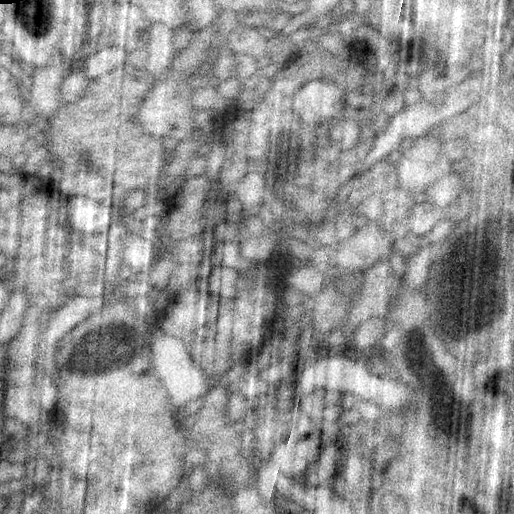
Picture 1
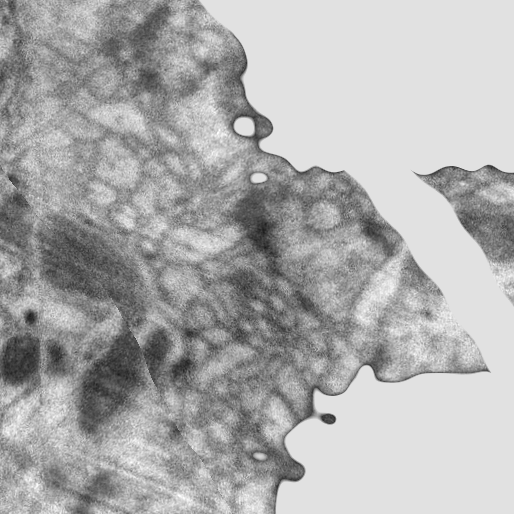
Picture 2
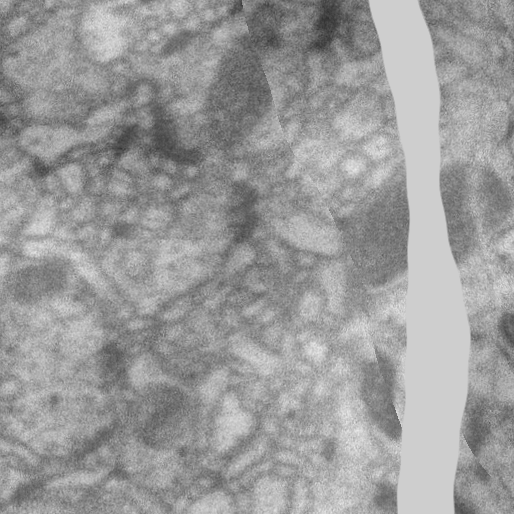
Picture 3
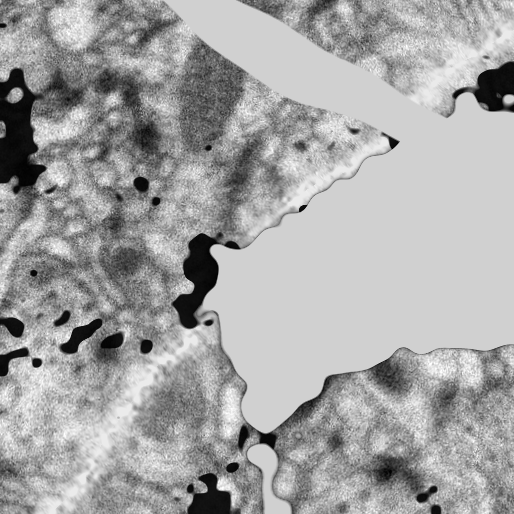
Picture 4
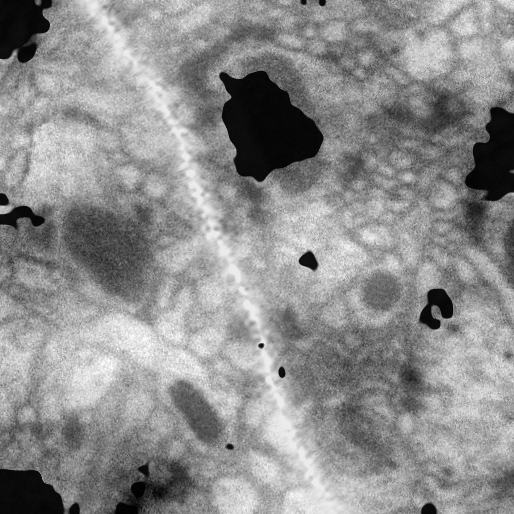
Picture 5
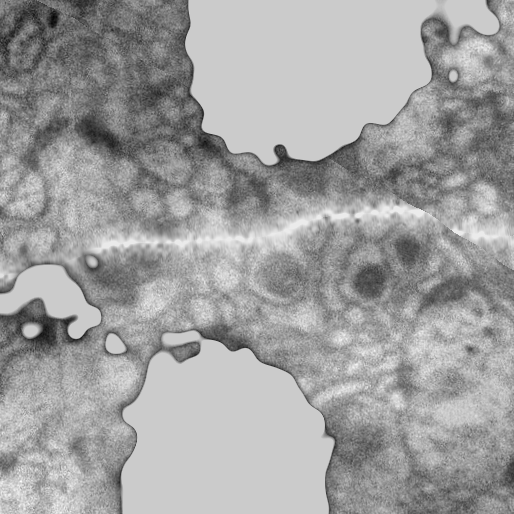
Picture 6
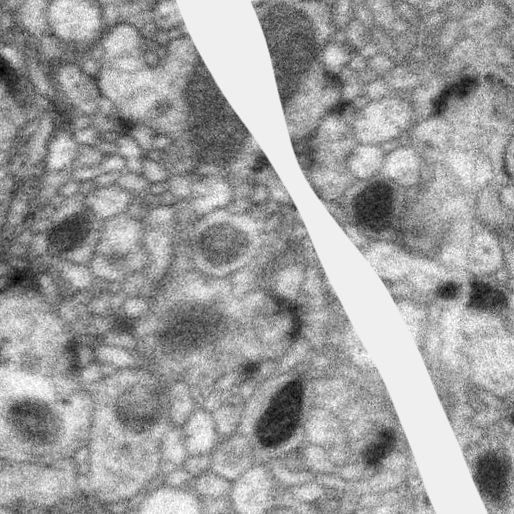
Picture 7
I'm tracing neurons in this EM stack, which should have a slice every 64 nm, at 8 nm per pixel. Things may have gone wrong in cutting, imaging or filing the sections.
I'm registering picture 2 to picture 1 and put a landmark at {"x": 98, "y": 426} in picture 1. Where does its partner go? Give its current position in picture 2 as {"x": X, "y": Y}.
{"x": 462, "y": 346}

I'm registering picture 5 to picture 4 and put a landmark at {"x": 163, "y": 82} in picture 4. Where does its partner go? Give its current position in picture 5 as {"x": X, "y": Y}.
{"x": 330, "y": 114}

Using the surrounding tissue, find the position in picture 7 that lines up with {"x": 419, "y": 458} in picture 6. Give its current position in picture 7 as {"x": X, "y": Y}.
{"x": 77, "y": 431}

